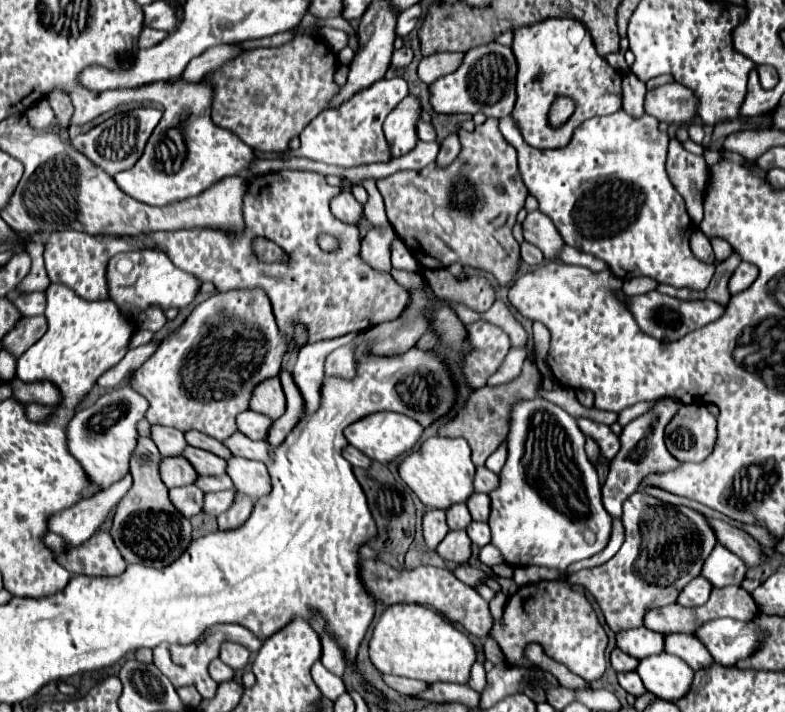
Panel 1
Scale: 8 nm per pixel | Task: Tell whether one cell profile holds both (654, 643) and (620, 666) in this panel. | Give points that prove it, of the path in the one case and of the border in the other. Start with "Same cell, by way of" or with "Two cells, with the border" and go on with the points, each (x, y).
Two cells, with the border (617, 647), (619, 647), (621, 651), (627, 653), (627, 655), (632, 655), (633, 657), (635, 657), (635, 659), (640, 660)

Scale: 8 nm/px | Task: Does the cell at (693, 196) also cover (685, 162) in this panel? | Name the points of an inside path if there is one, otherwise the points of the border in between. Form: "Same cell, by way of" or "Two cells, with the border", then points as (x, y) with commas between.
Same cell, by way of (684, 180)

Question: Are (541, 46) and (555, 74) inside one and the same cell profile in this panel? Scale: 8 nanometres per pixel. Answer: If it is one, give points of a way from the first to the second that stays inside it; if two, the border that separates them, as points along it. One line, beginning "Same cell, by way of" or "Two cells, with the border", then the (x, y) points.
Same cell, by way of (559, 72)

